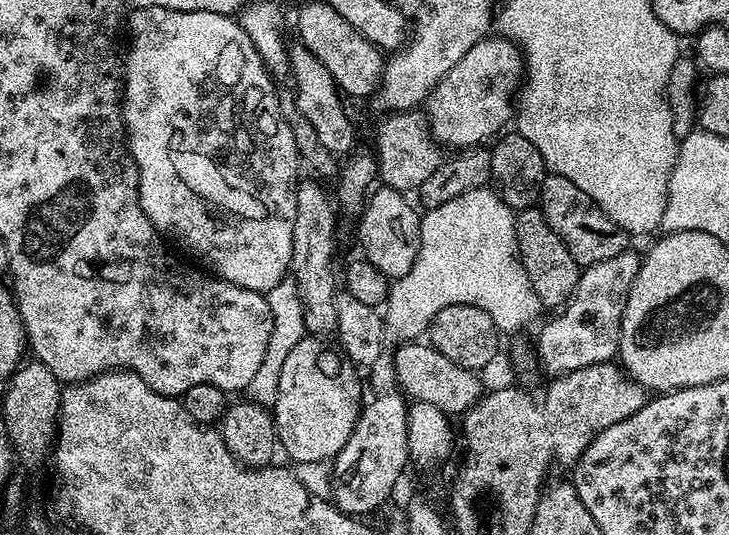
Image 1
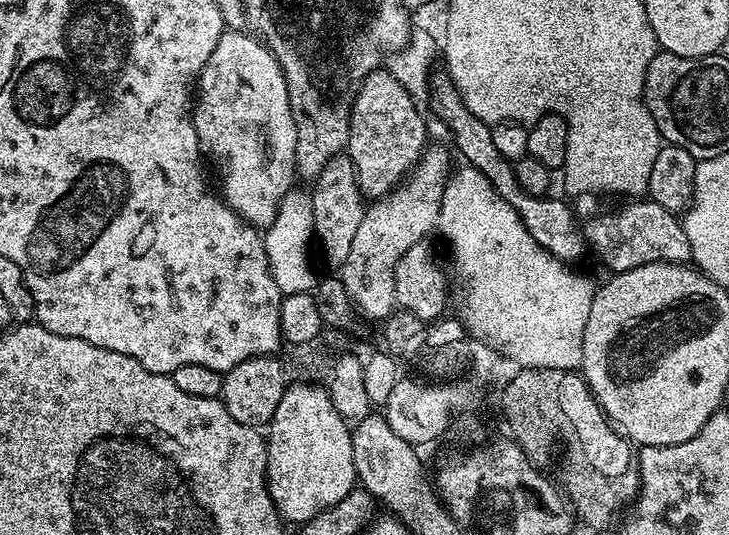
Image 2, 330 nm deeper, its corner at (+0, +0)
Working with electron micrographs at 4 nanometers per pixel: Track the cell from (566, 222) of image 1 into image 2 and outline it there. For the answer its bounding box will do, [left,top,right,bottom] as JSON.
[582,198,692,274]

